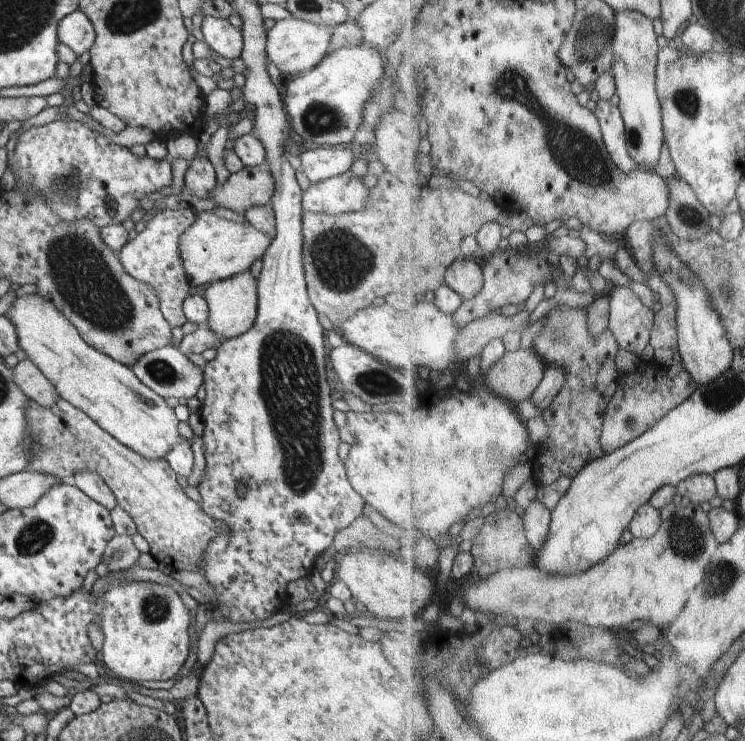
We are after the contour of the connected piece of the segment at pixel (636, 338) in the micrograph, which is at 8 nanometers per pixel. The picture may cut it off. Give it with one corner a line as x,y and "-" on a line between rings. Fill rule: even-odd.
618,286
612,292
611,330
618,337
624,349
644,355
644,350
652,345
653,330
657,323
657,310
648,306
643,298
630,286

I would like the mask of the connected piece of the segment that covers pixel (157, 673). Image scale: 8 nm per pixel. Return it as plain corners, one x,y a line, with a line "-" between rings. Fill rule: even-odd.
151,581
130,582
104,594
101,629
105,634
102,660
119,676
133,683
165,681
176,677
189,655
190,614
172,587

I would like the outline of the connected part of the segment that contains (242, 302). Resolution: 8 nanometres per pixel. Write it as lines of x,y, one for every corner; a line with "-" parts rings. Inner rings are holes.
250,270
210,284
204,292
208,307
207,324
220,341
248,332
257,317
257,280

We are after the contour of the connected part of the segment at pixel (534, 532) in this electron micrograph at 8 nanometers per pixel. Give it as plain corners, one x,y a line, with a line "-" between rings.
538,497
532,501
525,514
527,533
538,550
548,543
553,527
553,509

